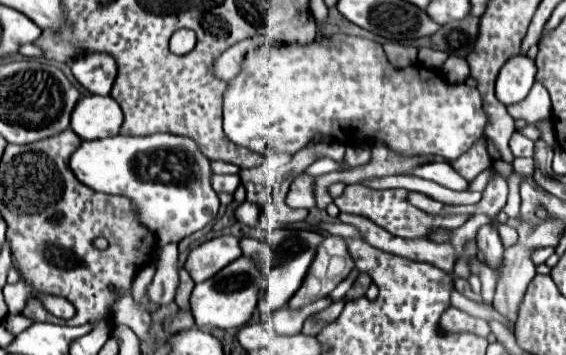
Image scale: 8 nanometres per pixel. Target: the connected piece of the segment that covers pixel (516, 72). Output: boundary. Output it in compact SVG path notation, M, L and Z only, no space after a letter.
M516 55L508 59L496 79L498 101L502 101L504 105L514 105L522 101L534 83L534 75L536 75L536 65L530 57Z

